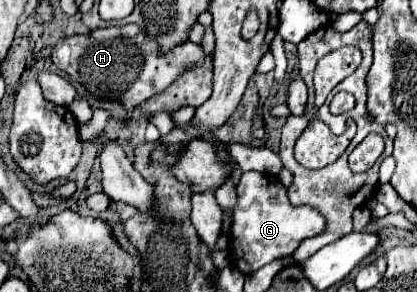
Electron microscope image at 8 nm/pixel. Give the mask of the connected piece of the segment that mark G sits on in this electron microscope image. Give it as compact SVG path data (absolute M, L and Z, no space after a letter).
M259 171L243 173L237 185L237 195L229 261L245 275L259 271L273 259L293 255L305 237L319 235L325 229L325 219L313 207L291 207L287 189L273 175L263 175Z

